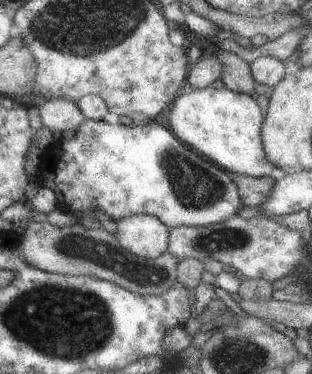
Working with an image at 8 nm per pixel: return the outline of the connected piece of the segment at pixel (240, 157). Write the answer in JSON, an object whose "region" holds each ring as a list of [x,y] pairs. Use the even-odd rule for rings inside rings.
{"region":[[[206,88],[182,91],[169,106],[168,126],[186,146],[229,173],[244,176],[276,175],[267,159],[261,141],[264,110],[255,96],[229,88]]]}

